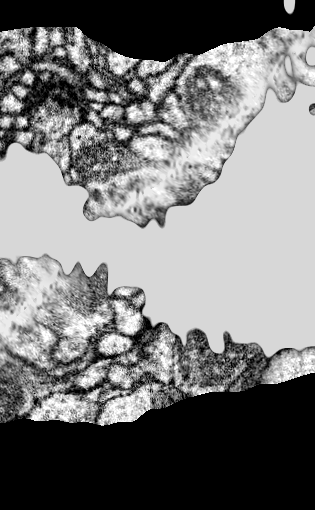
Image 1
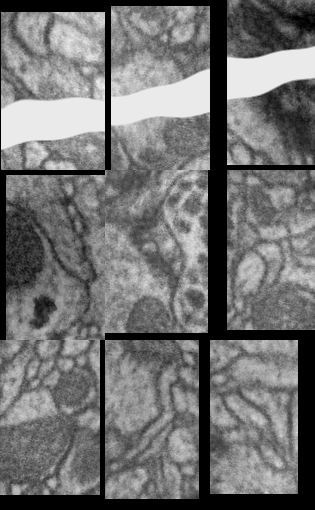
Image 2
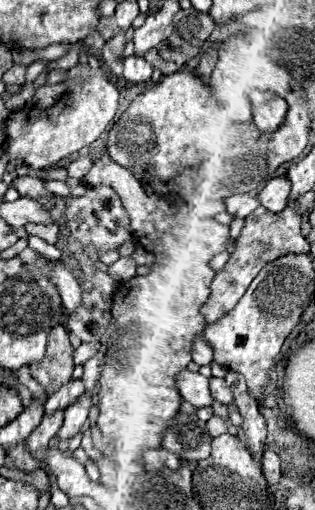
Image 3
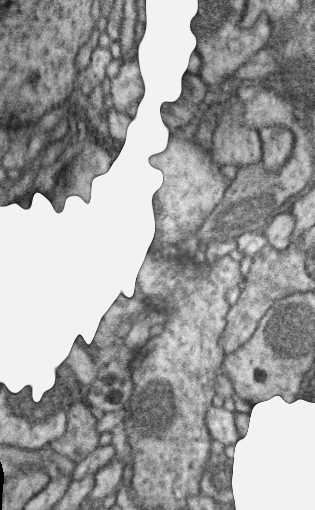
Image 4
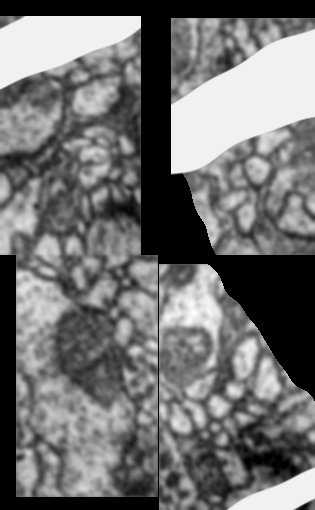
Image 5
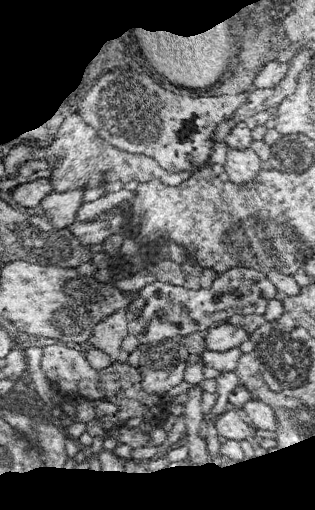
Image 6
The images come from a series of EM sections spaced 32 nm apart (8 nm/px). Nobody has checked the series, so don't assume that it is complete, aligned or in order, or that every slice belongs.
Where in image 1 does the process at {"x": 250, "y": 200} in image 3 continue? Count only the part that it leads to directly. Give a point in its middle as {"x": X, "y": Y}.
{"x": 130, "y": 321}

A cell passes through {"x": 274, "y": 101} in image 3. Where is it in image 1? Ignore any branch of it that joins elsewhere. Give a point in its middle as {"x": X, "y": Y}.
{"x": 34, "y": 348}

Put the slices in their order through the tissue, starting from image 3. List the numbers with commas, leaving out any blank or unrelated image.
3, 4, 2, 6, 5, 1

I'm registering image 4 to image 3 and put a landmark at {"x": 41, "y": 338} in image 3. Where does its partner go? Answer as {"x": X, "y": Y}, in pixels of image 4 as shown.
{"x": 60, "y": 416}

